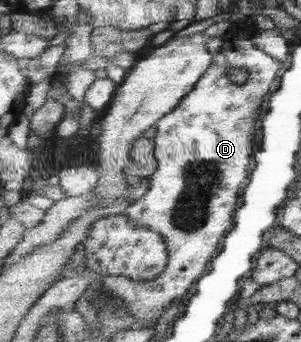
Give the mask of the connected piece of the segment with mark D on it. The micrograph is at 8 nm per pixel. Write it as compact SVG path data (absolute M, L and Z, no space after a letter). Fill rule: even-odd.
M243 21L243 26L232 25L223 34L223 44L214 56L213 64L208 73L195 85L188 96L181 101L172 113L164 116L156 124L156 156L158 168L151 176L151 189L138 201L135 201L123 214L137 225L145 225L153 232L165 237L168 243L168 266L159 279L152 282L136 282L126 277L103 277L101 279L106 292L113 297L122 299L129 311L135 314L141 322L151 322L155 325L169 306L185 296L193 288L193 284L210 269L215 255L220 251L223 239L228 236L234 223L233 214L238 210L237 204L243 197L247 180L250 180L251 170L254 170L254 160L257 149L253 146L257 118L266 112L265 96L271 92L271 82L277 78L283 62L261 50L251 40L257 31L253 25ZM230 68L242 68L250 73L245 84L233 82L228 72Z

